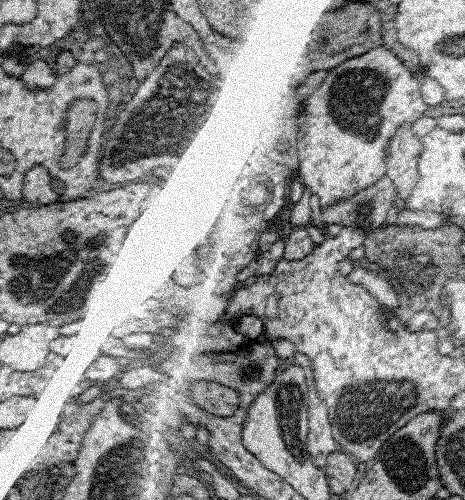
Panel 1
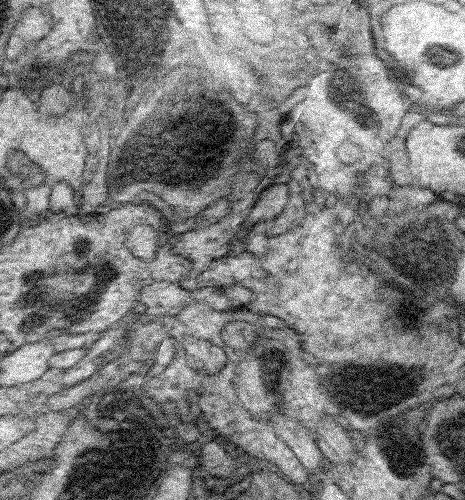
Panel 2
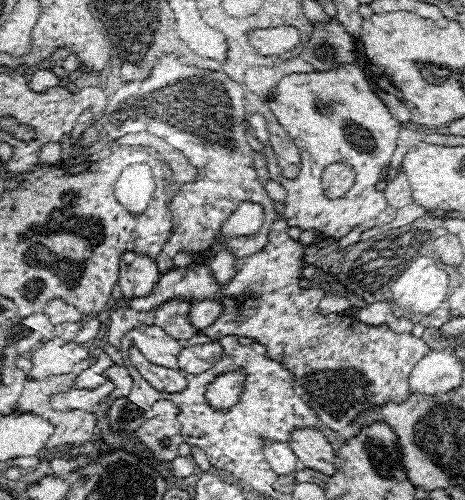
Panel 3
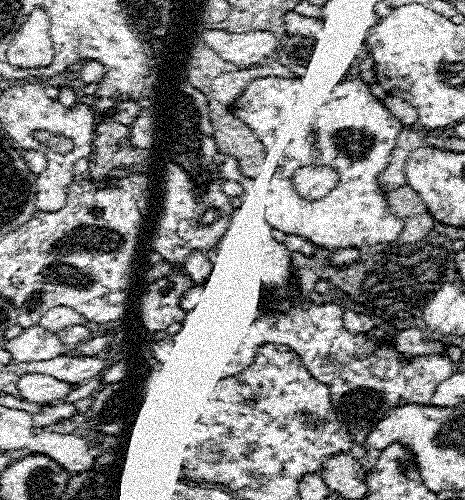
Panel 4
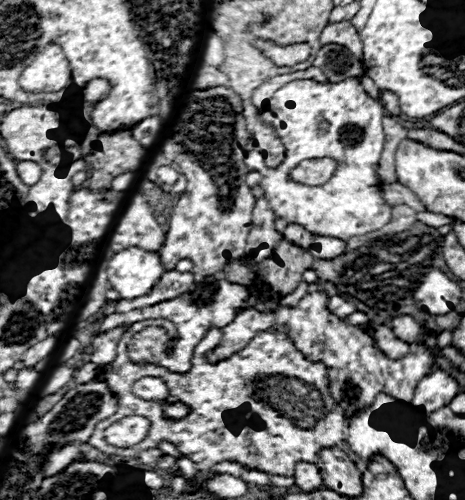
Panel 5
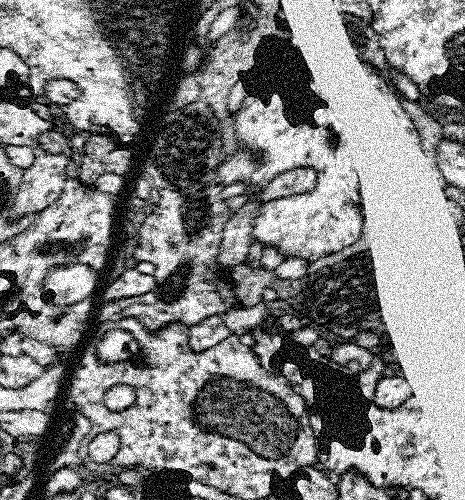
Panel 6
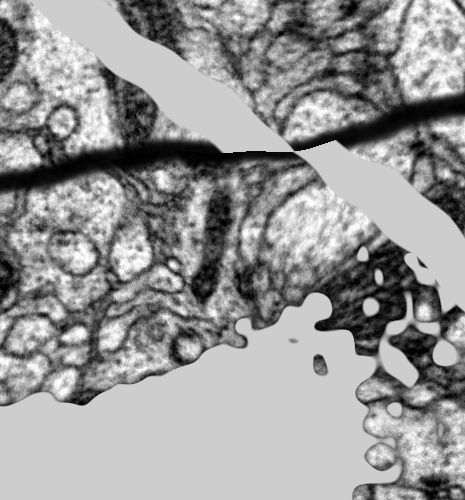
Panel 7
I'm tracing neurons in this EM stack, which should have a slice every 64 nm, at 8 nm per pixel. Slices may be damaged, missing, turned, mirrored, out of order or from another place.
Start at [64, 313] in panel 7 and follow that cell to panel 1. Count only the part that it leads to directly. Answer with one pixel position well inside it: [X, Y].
[65, 346]

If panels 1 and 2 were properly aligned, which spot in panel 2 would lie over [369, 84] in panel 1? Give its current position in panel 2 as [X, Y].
[361, 80]

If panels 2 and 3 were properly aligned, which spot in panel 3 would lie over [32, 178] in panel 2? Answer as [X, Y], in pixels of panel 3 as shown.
[19, 136]

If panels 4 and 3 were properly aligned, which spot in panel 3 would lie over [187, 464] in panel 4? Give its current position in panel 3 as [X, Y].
[215, 463]

